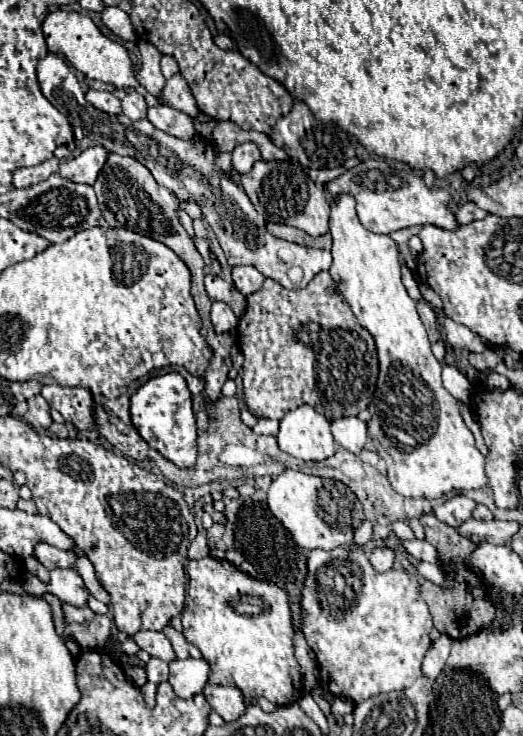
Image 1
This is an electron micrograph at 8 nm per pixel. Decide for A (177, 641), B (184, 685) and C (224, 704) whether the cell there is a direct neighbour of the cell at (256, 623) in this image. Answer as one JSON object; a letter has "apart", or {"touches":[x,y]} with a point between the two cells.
{"A":{"touches":[190,642]},"B":{"touches":[209,667]},"C":{"touches":[232,686]}}

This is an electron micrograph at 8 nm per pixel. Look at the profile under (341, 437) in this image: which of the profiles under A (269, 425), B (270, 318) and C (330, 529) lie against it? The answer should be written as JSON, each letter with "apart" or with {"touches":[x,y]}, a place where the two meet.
{"A":"apart","B":{"touches":[344,416]},"C":"apart"}

